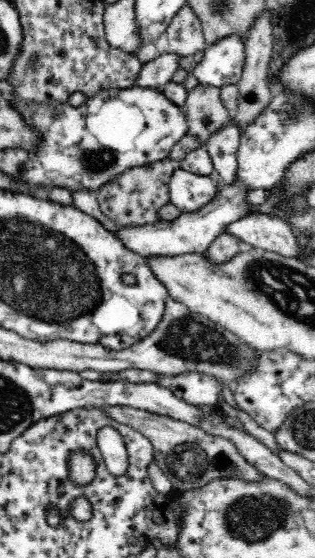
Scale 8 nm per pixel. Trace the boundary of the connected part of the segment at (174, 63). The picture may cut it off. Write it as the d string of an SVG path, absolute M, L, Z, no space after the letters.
M170 50L159 54L154 60L143 64L141 72L139 72L139 87L147 87L154 89L156 86L164 86L169 80L172 80L173 74L181 67L183 55Z

